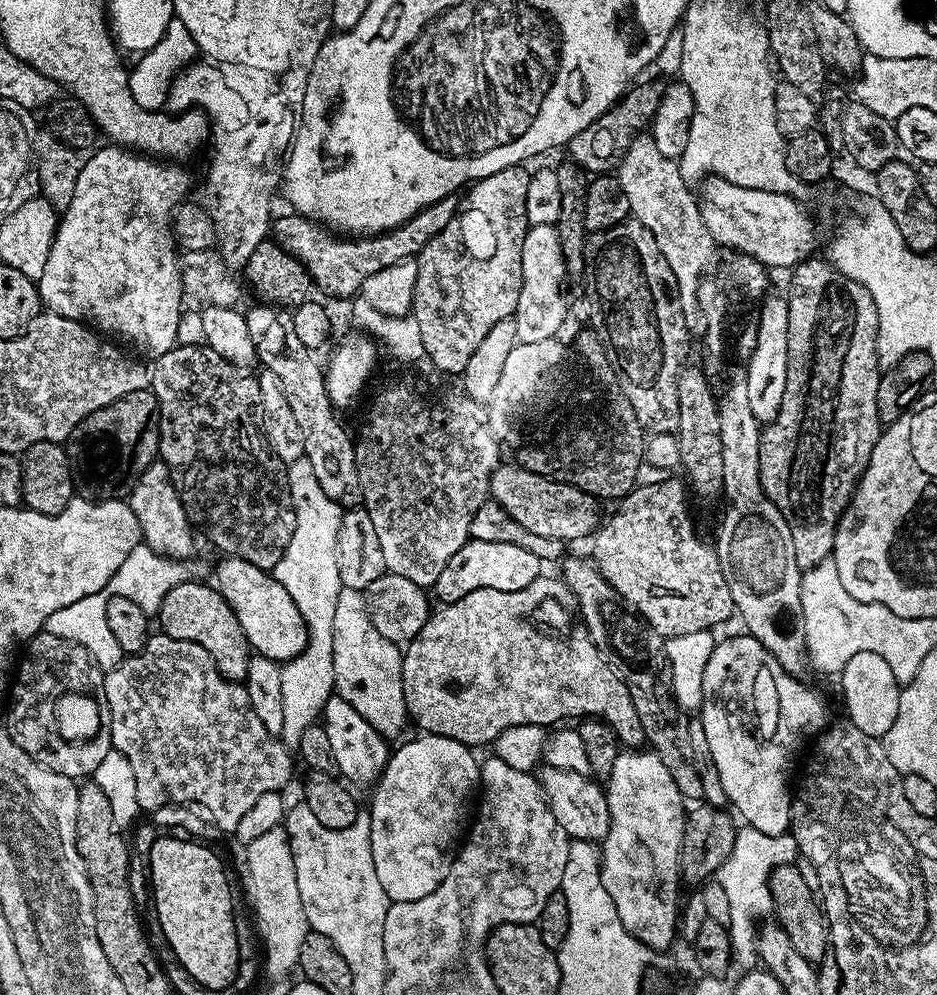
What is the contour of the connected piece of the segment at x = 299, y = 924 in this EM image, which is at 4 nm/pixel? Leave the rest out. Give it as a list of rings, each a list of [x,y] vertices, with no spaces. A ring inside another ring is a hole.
[[[287,827],[266,830],[266,834],[251,840],[243,851],[244,868],[248,871],[248,900],[252,903],[250,912],[258,929],[262,956],[264,952],[264,968],[272,978],[284,978],[291,968],[293,971],[299,965],[302,942],[310,931],[302,894],[298,894],[298,874],[294,870]]]

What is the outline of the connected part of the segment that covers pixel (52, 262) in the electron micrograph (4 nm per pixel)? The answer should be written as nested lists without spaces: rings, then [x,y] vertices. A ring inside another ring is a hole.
[[[119,146],[107,147],[97,147],[91,153],[93,156],[81,163],[80,173],[78,174],[78,186],[74,190],[72,207],[63,209],[62,219],[59,221],[58,231],[52,244],[49,258],[46,261],[46,268],[38,281],[40,303],[49,312],[58,314],[62,318],[76,320],[79,324],[85,325],[97,333],[103,334],[105,337],[107,337],[106,335],[117,336],[118,339],[125,340],[130,347],[137,348],[140,352],[145,352],[149,358],[155,358],[177,347],[178,322],[180,321],[180,313],[182,311],[180,303],[185,303],[186,297],[184,287],[180,281],[182,260],[176,257],[178,245],[174,235],[174,213],[179,205],[189,199],[188,191],[192,188],[192,176],[184,169],[185,165],[183,163],[161,162],[159,159],[137,154],[127,148]]]

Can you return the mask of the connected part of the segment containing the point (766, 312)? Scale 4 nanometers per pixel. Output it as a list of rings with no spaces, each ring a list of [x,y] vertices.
[[[772,296],[763,301],[758,312],[756,328],[756,345],[752,347],[752,355],[746,361],[748,377],[743,377],[746,386],[746,398],[750,401],[750,410],[755,420],[771,422],[782,406],[782,394],[786,392],[788,377],[788,302],[787,299]]]

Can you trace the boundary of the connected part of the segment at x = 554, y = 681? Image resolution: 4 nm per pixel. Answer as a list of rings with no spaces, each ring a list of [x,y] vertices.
[[[541,574],[530,586],[522,586],[522,590],[474,590],[466,594],[466,598],[458,598],[458,602],[450,602],[437,607],[429,615],[428,621],[418,630],[418,634],[409,640],[402,652],[402,690],[404,701],[408,707],[411,723],[420,727],[421,733],[429,736],[445,736],[469,746],[476,744],[491,745],[504,730],[523,724],[541,724],[543,726],[556,726],[561,722],[568,722],[571,716],[577,718],[591,718],[607,724],[615,734],[617,740],[625,749],[640,750],[645,747],[644,727],[638,718],[638,710],[634,710],[634,698],[623,684],[622,678],[604,660],[602,654],[595,648],[587,628],[578,619],[578,609],[572,592],[568,589],[563,579],[556,580],[548,574]]]

